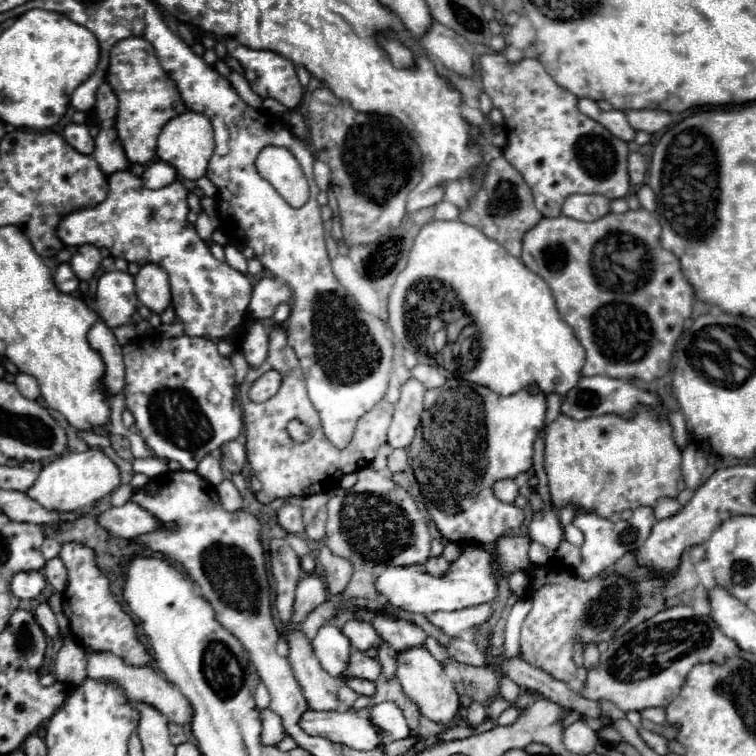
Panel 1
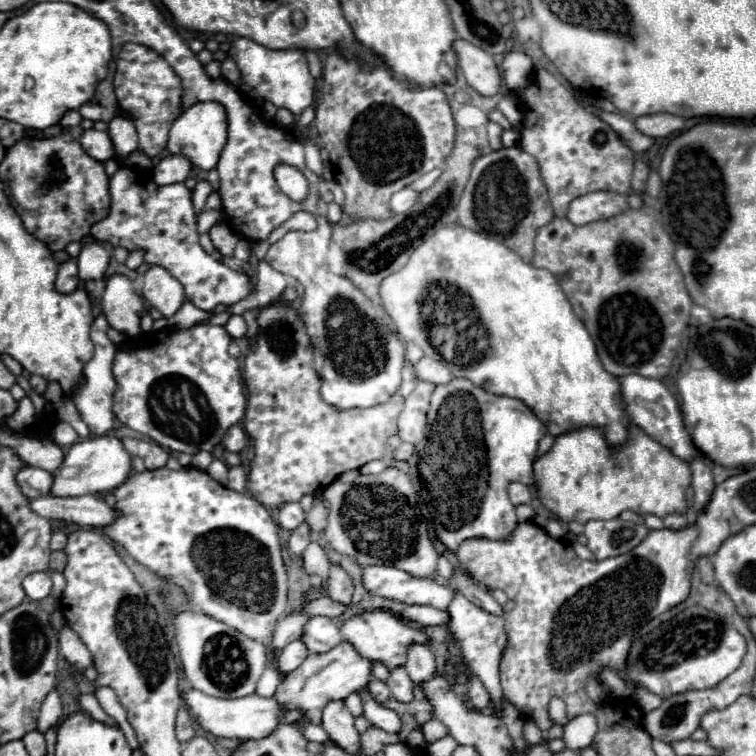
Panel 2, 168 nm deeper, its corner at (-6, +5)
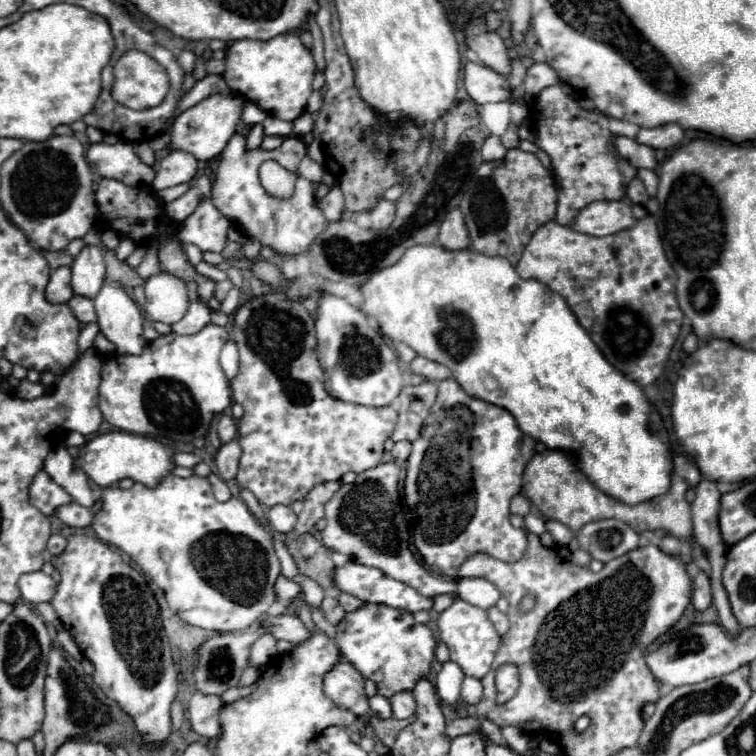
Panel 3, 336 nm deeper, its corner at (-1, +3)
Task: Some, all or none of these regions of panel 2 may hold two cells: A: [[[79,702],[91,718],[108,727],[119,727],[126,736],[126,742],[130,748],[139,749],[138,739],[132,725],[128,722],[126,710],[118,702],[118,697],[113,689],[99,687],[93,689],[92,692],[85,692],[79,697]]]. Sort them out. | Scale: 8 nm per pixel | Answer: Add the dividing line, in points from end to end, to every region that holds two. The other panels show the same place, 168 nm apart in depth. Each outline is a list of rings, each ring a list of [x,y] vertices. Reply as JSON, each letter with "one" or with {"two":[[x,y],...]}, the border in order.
{"A":{"two":[[92,692],[99,705],[119,726]]}}

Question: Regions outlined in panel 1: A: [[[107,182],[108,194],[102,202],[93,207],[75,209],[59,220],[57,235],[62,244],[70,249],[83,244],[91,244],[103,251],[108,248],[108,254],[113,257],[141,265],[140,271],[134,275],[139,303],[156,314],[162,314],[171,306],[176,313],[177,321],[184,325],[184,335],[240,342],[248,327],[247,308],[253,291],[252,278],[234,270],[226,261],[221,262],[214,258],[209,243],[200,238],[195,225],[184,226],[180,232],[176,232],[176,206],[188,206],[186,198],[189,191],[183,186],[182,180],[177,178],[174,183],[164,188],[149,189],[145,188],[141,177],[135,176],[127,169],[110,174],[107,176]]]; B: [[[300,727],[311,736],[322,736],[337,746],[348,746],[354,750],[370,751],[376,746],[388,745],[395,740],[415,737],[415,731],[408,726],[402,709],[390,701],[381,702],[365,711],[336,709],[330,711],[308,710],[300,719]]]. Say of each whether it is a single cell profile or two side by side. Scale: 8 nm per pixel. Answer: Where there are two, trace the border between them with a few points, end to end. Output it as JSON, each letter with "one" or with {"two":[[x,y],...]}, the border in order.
{"A":{"two":[[141,265],[144,262],[157,263],[166,272],[171,305]]},"B":{"two":[[366,710],[369,719],[377,729],[382,743]]}}

